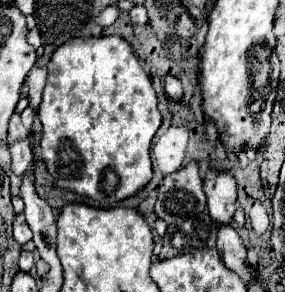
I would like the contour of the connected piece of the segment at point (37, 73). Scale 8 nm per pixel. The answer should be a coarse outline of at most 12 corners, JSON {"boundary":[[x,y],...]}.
{"boundary":[[34,66],[28,74],[30,106],[38,108],[46,84],[46,66]]}

